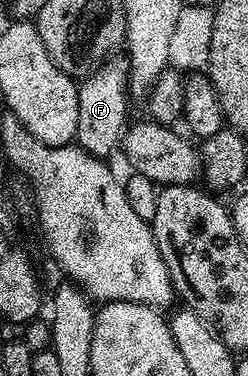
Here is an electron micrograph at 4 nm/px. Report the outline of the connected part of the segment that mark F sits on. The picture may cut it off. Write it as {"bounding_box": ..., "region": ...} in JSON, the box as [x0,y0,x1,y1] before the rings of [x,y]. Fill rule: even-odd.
{"bounding_box":[75,59,129,158],"region":[[[109,59],[79,82],[78,88],[78,127],[75,144],[86,150],[92,157],[111,158],[111,153],[121,148],[122,138],[129,124],[128,101],[128,62],[127,60]]]}

